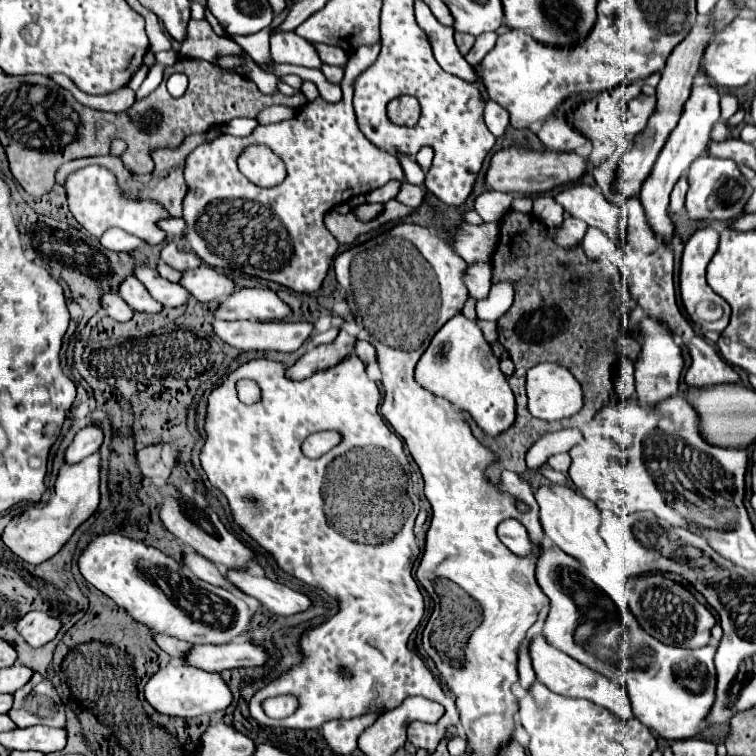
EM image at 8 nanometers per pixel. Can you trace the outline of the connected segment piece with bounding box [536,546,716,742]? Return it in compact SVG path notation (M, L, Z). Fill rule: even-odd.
M540 546L536 558L536 582L550 600L550 612L542 634L546 640L576 658L580 664L596 670L612 682L624 682L630 692L634 718L654 728L668 742L694 736L704 726L708 706L712 706L716 672L714 646L698 650L666 646L646 634L630 612L608 604L606 592L618 590L618 580L612 588L600 588L586 574L582 562L556 546ZM614 624L614 626L612 626Z

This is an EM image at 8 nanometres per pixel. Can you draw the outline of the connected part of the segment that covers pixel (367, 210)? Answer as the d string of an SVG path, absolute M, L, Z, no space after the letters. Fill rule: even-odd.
M362 204L362 206L354 208L354 212L356 212L356 216L358 216L360 220L370 220L370 218L374 218L380 210L382 210L382 204Z

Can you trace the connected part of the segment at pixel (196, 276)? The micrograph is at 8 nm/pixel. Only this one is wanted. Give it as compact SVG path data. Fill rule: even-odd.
M206 264L182 272L180 286L184 286L198 302L224 300L234 290L234 282L230 278L218 274L212 266Z

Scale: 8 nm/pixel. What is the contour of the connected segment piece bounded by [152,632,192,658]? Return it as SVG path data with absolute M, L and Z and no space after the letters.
M152 632L152 638L154 638L154 642L156 642L166 654L170 654L172 658L182 658L182 656L192 648L190 642L184 642L184 640L178 640L178 638L166 636L166 634Z

